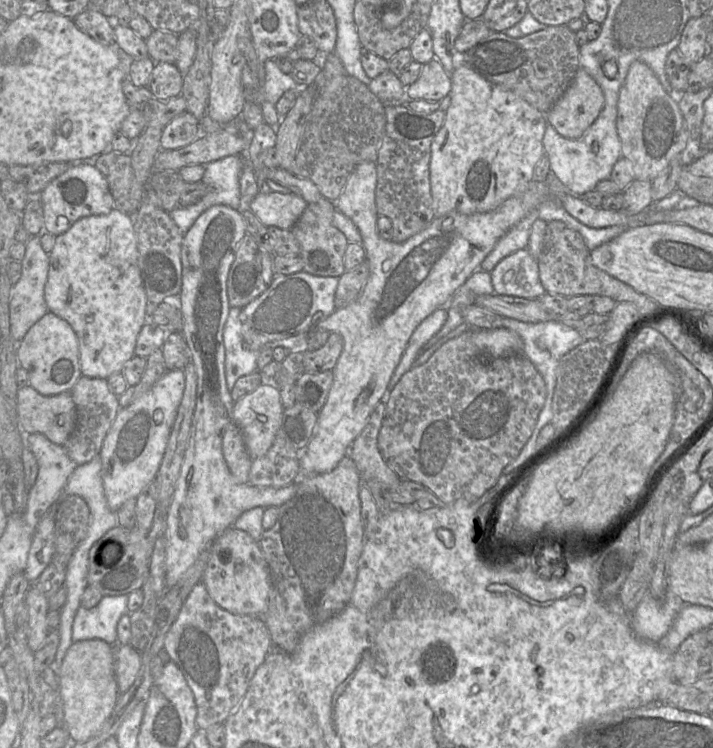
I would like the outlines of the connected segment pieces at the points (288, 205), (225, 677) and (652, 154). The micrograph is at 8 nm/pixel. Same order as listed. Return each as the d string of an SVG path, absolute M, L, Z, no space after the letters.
M269 192L258 193L248 205L242 208L251 210L266 226L290 230L302 215L308 203L297 194Z
M199 582L189 593L167 633L164 648L182 671L194 694L197 707L196 725L198 730L205 732L213 725L224 724L240 704L257 668L270 653L272 640L261 616L238 615L222 609L210 597L204 584Z
M640 61L630 65L619 92L617 131L622 157L630 161L636 180L652 182L675 156L688 153L691 149L687 127L676 96L671 96L664 90L648 65Z

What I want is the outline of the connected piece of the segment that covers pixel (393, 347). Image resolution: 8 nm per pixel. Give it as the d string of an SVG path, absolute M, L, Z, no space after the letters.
M364 161L356 165L337 200L335 209L350 218L357 226L362 246L369 264L369 277L359 296L347 306L336 309L328 318L319 322L311 331L336 332L343 339L343 350L333 368L333 384L326 403L318 412L314 434L300 453L301 475L322 474L332 471L348 455L350 446L366 426L370 415L382 400L388 383L397 367L409 339L416 327L432 312L446 307L457 289L479 268L483 259L492 251L497 241L515 224L538 207L549 196L545 181L531 181L520 193L506 199L494 210L475 214L449 212L432 222L404 242L381 238L377 230L375 190L377 185L376 163Z

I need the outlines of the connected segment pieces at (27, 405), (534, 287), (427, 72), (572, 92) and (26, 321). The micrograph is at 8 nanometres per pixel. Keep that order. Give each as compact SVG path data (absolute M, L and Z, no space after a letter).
M31 386L17 391L17 422L24 434L41 433L64 445L76 424L76 406L70 392L44 396Z
M526 248L503 258L491 271L491 280L494 293L499 295L535 299L546 292L539 278L538 260Z
M434 58L422 66L418 79L406 88L406 97L408 100L440 102L450 94L451 89L450 74Z
M579 67L569 87L547 112L547 122L563 137L577 139L594 123L604 106L601 87Z
M32 236L26 243L26 253L21 264L21 278L12 286L9 302L11 336L16 342L21 342L28 330L49 311L44 299L44 287L48 279L50 256L44 252L39 236Z

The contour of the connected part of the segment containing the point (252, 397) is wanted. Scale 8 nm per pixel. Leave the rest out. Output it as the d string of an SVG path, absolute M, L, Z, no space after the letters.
M261 384L234 402L233 421L239 426L252 459L266 454L281 425L284 407L280 388Z

